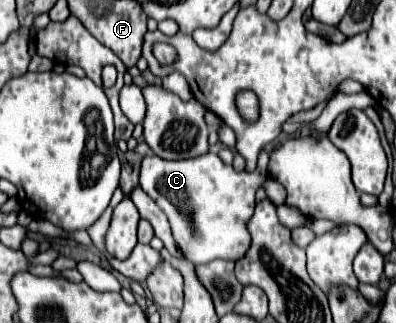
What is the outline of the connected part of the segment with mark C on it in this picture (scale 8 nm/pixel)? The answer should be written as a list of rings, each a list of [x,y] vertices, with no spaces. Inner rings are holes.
[[[207,152],[187,160],[163,160],[147,154],[141,164],[141,188],[167,214],[181,254],[193,264],[207,264],[215,258],[239,260],[251,246],[247,222],[255,210],[255,192],[267,178],[269,154],[259,153],[256,170],[235,172],[233,166]]]

